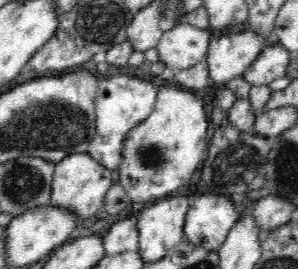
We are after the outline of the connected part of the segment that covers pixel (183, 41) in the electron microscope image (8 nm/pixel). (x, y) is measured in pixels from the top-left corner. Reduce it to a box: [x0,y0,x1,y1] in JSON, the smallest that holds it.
[155,22,209,72]

